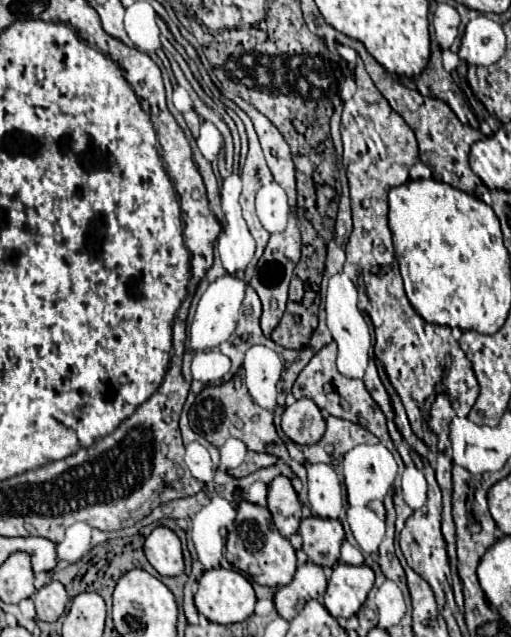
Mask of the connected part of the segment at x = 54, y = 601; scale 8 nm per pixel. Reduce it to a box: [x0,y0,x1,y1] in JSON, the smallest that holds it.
[33,581,67,621]

